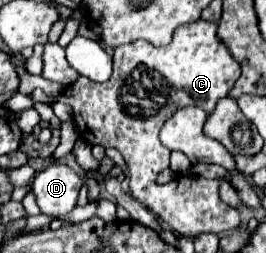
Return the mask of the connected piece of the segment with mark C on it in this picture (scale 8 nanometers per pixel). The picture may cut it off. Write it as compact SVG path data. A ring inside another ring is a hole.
M200 19L178 27L172 41L164 47L154 47L146 41L120 45L114 51L114 71L106 83L78 77L78 81L68 85L58 97L34 91L32 99L42 103L52 103L54 99L68 103L74 111L80 137L88 145L118 149L130 169L130 195L158 215L166 227L180 235L198 235L206 231L222 233L238 227L240 215L236 207L220 199L218 179L189 175L189 178L177 177L164 185L158 183L158 173L170 167L171 154L160 143L158 131L178 107L196 105L210 113L216 101L228 95L238 77L240 65L216 37L216 23Z

